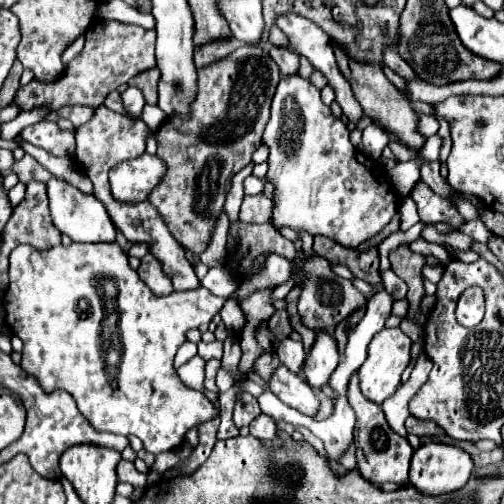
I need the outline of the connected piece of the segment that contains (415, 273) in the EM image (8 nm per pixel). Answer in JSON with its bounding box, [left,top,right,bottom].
[389,246,425,320]

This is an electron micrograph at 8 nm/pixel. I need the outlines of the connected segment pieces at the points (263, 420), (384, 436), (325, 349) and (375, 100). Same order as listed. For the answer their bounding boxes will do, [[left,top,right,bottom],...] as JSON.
[[251,414,279,442],[347,372,413,484],[303,332,339,390],[331,42,425,148]]

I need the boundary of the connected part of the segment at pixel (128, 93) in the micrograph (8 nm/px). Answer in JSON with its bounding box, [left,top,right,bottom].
[121,86,145,118]

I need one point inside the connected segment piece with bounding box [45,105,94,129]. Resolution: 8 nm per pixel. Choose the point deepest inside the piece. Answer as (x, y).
(78, 115)

